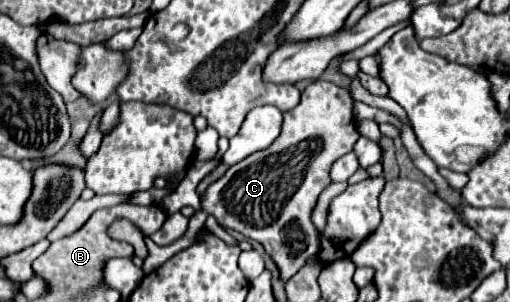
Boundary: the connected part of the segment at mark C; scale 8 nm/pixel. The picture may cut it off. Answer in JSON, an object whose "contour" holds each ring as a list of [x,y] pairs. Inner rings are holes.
{"contour":[[[318,79],[304,89],[300,103],[284,113],[282,131],[268,149],[258,151],[252,157],[232,165],[224,177],[208,185],[208,189],[204,191],[204,199],[200,199],[202,207],[190,217],[190,221],[198,221],[202,227],[206,217],[212,215],[222,227],[238,231],[244,237],[262,243],[266,253],[276,261],[282,281],[288,281],[298,269],[304,267],[310,255],[316,255],[320,251],[320,231],[312,223],[312,211],[318,203],[320,193],[332,183],[330,179],[332,163],[342,155],[350,153],[358,137],[360,133],[356,129],[356,121],[352,115],[350,93],[334,83]]]}

